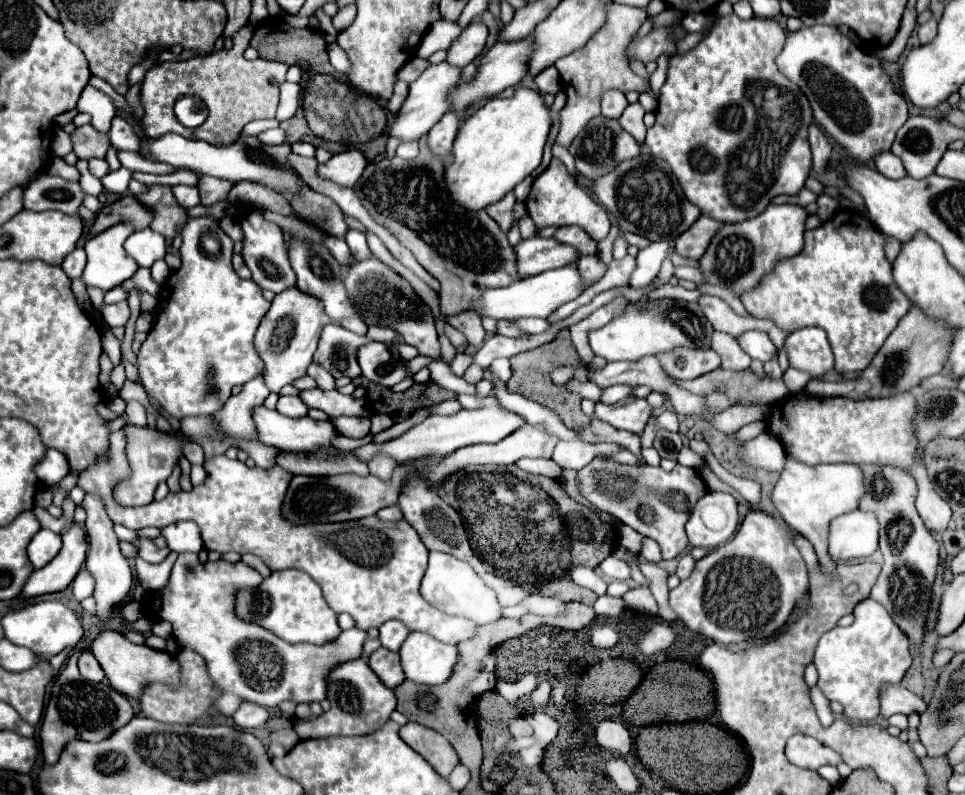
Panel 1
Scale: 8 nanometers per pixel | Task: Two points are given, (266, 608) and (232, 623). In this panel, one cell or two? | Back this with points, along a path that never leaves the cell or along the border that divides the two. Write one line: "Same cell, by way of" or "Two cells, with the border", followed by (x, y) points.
Two cells, with the border (263, 579), (263, 582), (256, 589), (244, 590), (237, 595), (237, 608), (235, 611), (244, 620), (259, 624), (273, 632), (278, 638), (288, 642)

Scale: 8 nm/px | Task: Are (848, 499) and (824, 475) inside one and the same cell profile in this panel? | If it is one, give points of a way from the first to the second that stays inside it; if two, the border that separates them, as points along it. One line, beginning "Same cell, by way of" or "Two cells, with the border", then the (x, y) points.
Same cell, by way of (841, 483)

